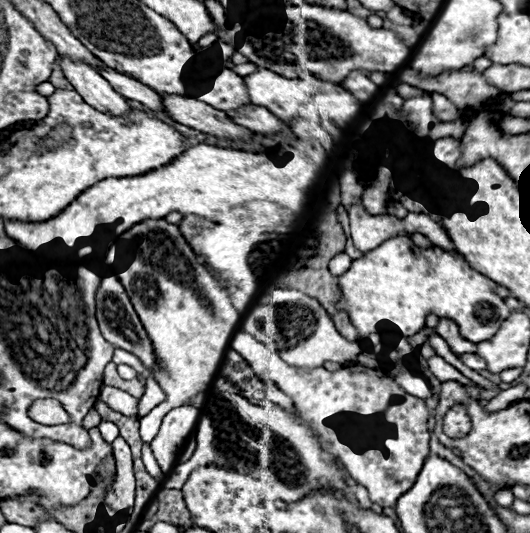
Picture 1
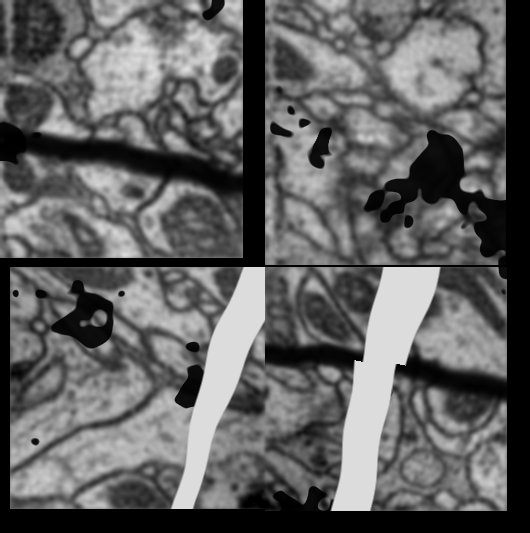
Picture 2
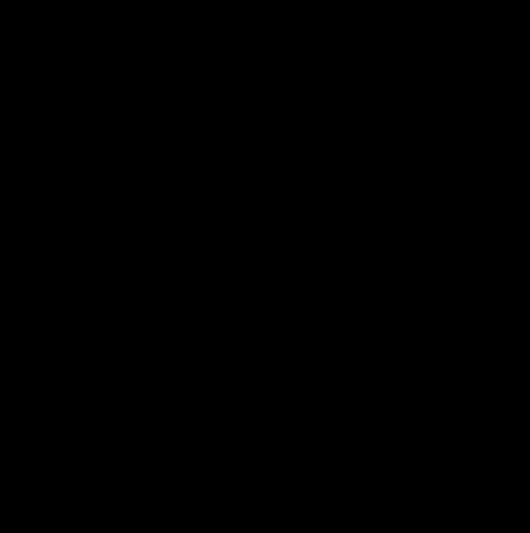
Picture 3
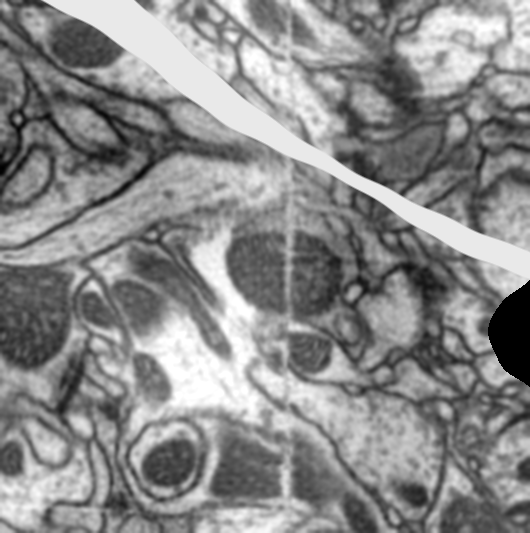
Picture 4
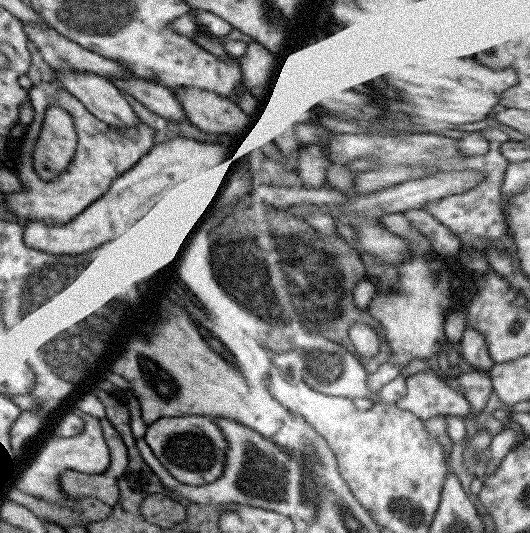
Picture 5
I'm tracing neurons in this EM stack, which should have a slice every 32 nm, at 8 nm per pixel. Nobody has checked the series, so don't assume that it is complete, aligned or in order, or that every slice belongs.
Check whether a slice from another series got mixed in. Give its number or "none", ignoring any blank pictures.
none

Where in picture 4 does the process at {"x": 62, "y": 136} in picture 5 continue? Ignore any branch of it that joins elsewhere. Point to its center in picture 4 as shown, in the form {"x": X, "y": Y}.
{"x": 23, "y": 187}

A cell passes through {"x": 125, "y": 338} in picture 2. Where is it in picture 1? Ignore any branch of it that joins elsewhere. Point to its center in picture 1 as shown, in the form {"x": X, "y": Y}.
{"x": 131, "y": 89}

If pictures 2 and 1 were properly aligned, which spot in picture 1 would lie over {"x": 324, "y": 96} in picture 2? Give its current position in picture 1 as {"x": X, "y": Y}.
{"x": 360, "y": 77}

